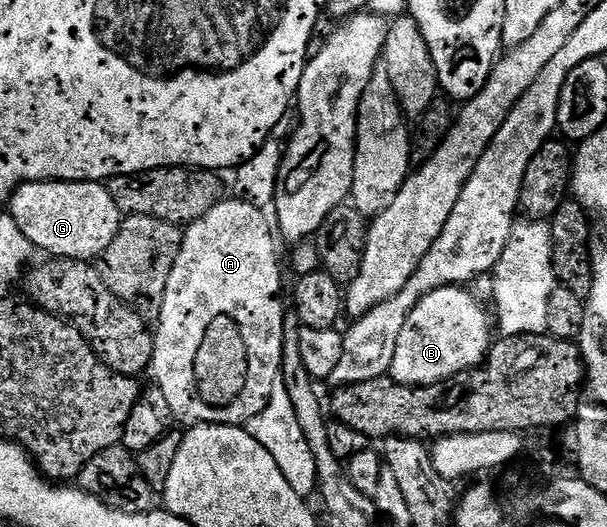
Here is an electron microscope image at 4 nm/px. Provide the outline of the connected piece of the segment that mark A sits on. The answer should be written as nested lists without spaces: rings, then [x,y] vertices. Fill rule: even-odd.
[[[224,198],[216,206],[212,206],[212,210],[208,210],[208,214],[204,214],[204,218],[200,218],[196,222],[192,222],[183,231],[182,245],[180,246],[180,254],[176,254],[176,266],[172,266],[172,274],[168,274],[168,286],[162,295],[162,309],[156,313],[158,320],[158,328],[153,329],[154,334],[154,353],[152,354],[152,362],[149,371],[154,372],[153,383],[160,390],[160,394],[164,394],[164,399],[168,401],[168,406],[172,409],[175,421],[186,423],[186,426],[197,426],[200,424],[233,424],[235,426],[246,426],[250,419],[256,417],[265,406],[268,405],[269,396],[272,394],[272,385],[275,377],[282,373],[282,359],[288,354],[286,348],[286,312],[288,316],[288,308],[282,305],[282,268],[278,265],[278,248],[274,245],[274,236],[276,240],[276,232],[266,221],[267,213],[261,208],[252,206],[248,202],[237,198]],[[221,315],[232,317],[236,325],[239,326],[241,334],[244,336],[244,342],[247,343],[248,352],[248,380],[244,385],[244,390],[240,391],[234,402],[229,402],[223,408],[213,408],[212,405],[204,402],[198,393],[197,386],[194,381],[193,366],[196,362],[196,352],[200,348],[200,344],[204,339],[205,330],[211,325],[216,318]]]

